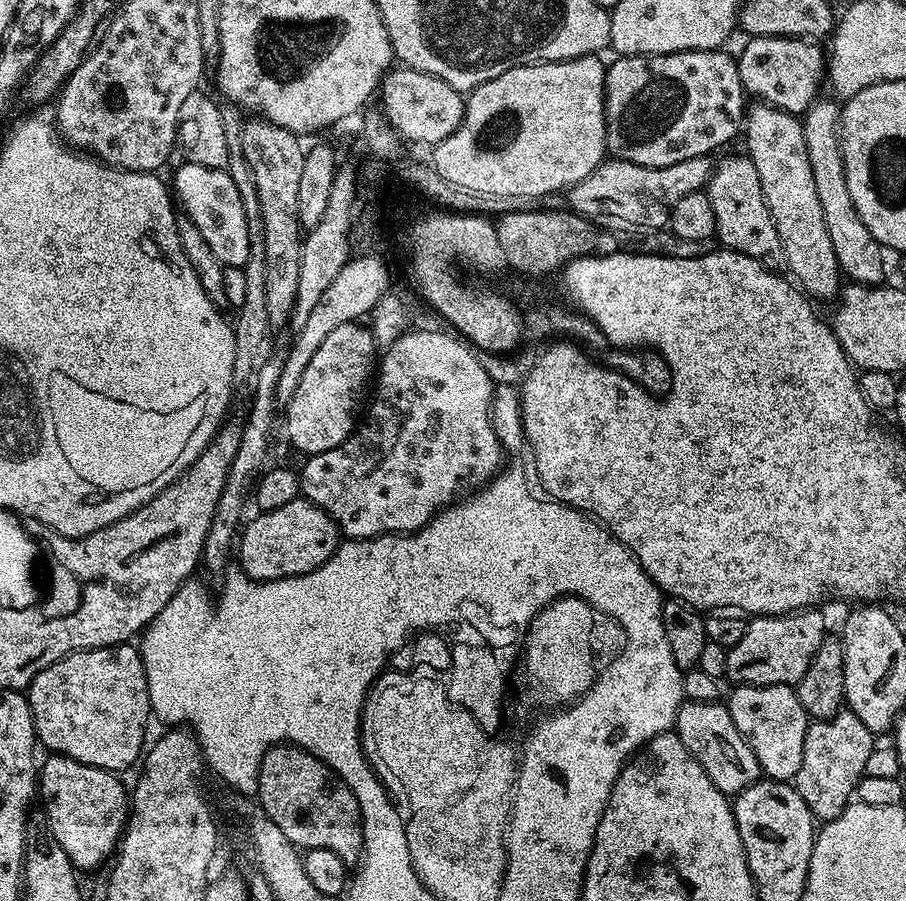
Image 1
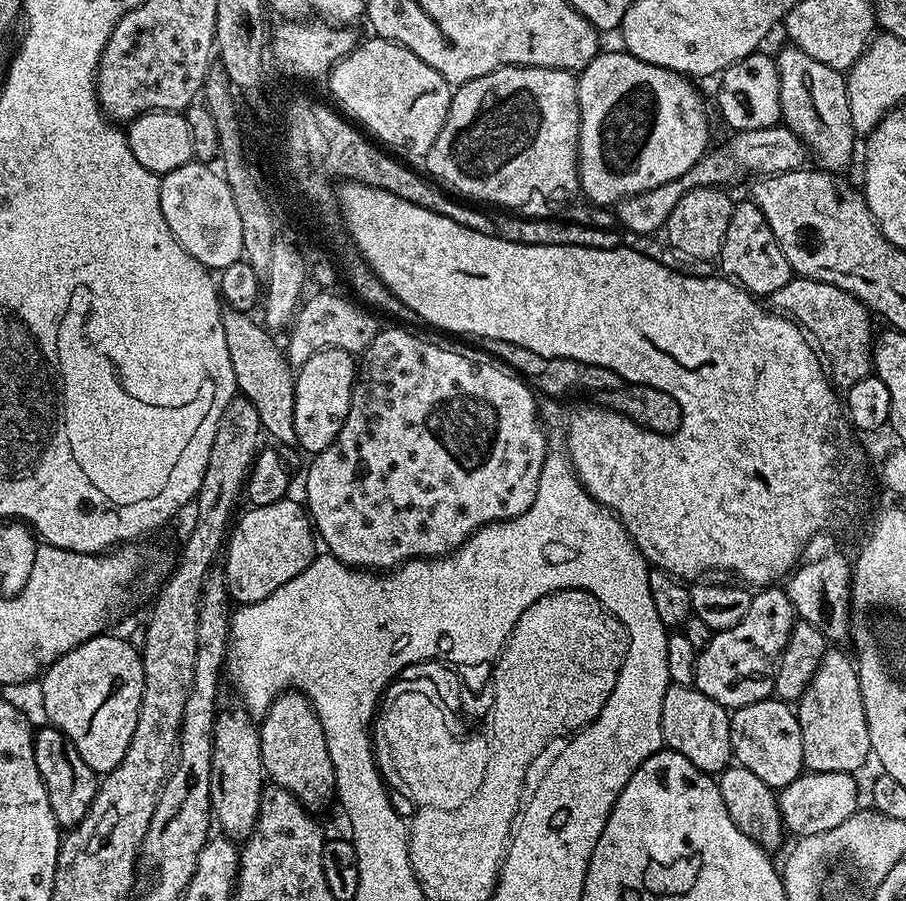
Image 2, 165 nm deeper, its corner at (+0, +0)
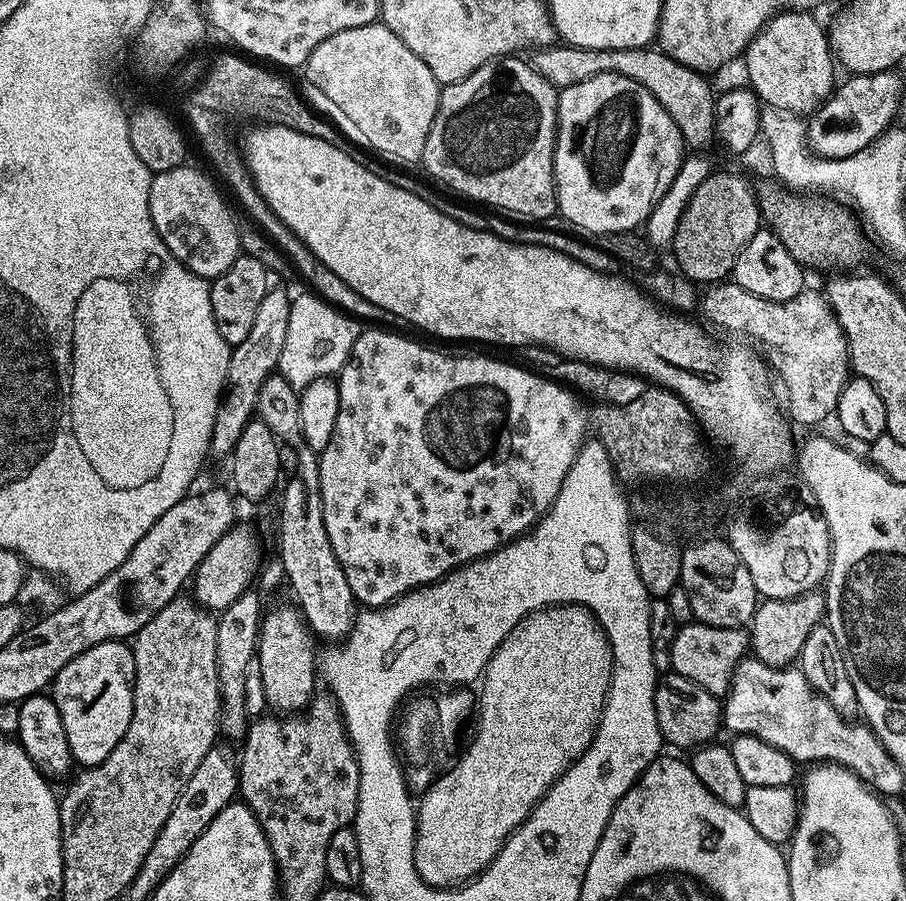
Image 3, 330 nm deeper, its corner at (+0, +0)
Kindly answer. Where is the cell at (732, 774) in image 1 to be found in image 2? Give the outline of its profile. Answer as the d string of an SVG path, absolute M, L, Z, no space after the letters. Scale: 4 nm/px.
M669 683L666 698L662 698L662 734L665 745L671 751L690 758L698 770L719 774L733 763L730 742L730 712L714 698L706 698L694 686L678 686Z

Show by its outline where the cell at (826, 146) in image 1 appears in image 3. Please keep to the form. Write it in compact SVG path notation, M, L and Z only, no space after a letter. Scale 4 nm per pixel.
M804 10L781 12L772 17L760 33L751 40L744 50L742 63L748 67L748 80L753 92L767 107L776 109L777 112L791 112L793 114L811 114L832 95L832 68L834 57L828 43L828 34L825 25L820 25L815 20L815 15Z

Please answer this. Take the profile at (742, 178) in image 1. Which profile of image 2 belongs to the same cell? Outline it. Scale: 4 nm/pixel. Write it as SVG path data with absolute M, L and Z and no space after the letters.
M751 202L737 203L733 207L730 226L718 257L718 268L727 279L757 298L772 297L774 290L782 290L786 282L794 279L790 262L786 262L786 254L782 254L782 246L778 246L778 238L774 238L774 230L770 230L766 222L766 214Z

